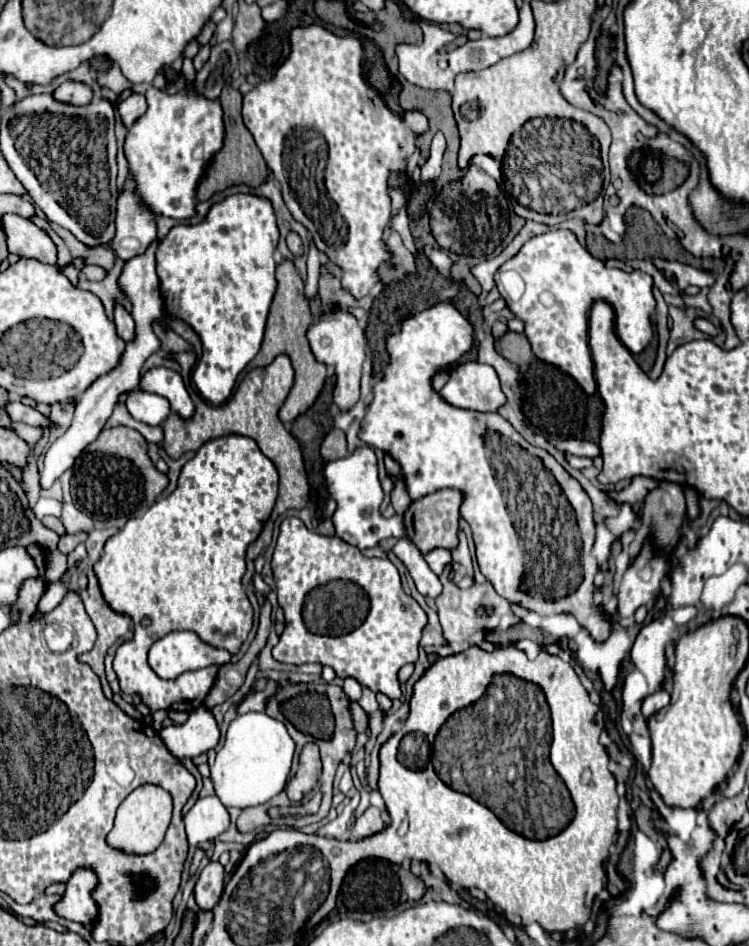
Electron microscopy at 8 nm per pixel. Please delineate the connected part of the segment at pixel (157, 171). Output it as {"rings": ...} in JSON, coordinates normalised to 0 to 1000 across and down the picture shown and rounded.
{"rings":[[[246,62],[243,77],[248,90],[232,100],[198,92],[198,115],[182,132],[171,136],[166,151],[187,215],[206,227],[230,229],[235,234],[262,227],[262,196],[299,153],[299,119],[294,115],[294,105],[275,105],[259,96],[262,73],[254,62]]]}

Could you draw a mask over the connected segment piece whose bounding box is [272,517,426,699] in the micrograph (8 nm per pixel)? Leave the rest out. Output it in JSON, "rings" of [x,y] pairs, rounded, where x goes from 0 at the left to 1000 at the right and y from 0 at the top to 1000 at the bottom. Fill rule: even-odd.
{"rings":[[[385,547],[374,553],[374,566],[363,587],[363,604],[368,614],[371,637],[382,650],[382,665],[363,688],[366,697],[390,703],[441,703],[454,718],[473,716],[497,730],[510,730],[521,739],[534,739],[537,730],[531,709],[537,703],[553,701],[558,697],[558,682],[563,665],[569,661],[569,648],[550,631],[539,627],[526,595],[515,589],[494,591],[483,587],[481,580],[465,576],[454,568],[425,566],[419,561],[411,561],[398,547]],[[443,612],[465,612],[483,618],[483,623],[494,629],[494,648],[489,656],[465,671],[417,671],[411,669],[411,665],[406,665],[403,633],[411,629],[414,623]]]}

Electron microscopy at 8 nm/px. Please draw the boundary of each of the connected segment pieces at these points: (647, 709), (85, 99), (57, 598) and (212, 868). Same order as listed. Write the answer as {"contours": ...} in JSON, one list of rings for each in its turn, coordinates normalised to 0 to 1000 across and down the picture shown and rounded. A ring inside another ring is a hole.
{"contours":[[[[879,728],[876,733],[870,733],[868,737],[860,739],[860,743],[857,743],[857,756],[865,760],[870,754],[881,752],[881,749],[889,747],[892,743],[895,743],[895,735],[892,735],[892,730]]],[[[85,86],[75,96],[72,103],[83,109],[96,111],[117,111],[123,107],[123,94],[107,86]]],[[[83,614],[67,616],[67,618],[64,618],[64,625],[59,627],[59,631],[56,631],[53,637],[51,637],[51,650],[59,650],[59,648],[69,646],[69,644],[83,635],[83,631],[88,629],[88,625],[91,625],[88,616],[83,616]]],[[[280,910],[270,921],[259,938],[262,957],[270,963],[283,963],[299,942],[299,916],[291,910]]]]}

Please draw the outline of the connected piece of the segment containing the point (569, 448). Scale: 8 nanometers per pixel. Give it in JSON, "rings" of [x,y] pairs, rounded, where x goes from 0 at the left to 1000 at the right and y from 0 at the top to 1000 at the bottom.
{"rings":[[[758,464],[758,466],[748,466],[742,468],[742,473],[748,477],[764,479],[764,481],[782,481],[782,483],[798,483],[801,481],[801,473],[790,466],[772,466],[772,464]]]}

